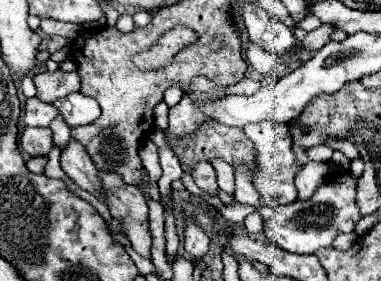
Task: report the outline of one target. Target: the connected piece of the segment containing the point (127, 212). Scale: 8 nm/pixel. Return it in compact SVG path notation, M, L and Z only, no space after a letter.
M102 173L100 177L104 181L104 193L110 215L118 221L124 221L124 231L132 249L138 255L152 261L152 237L148 227L148 205L144 195L136 185L126 185L116 173Z

